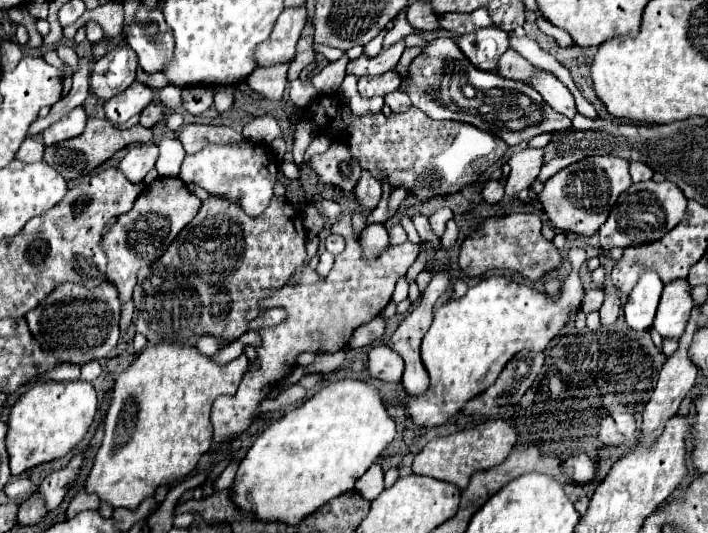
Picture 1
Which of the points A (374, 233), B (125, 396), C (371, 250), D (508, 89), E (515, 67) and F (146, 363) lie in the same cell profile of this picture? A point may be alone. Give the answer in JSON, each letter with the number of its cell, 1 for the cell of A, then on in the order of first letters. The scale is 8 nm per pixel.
{"A":1,"B":2,"C":1,"D":3,"E":4,"F":2}

